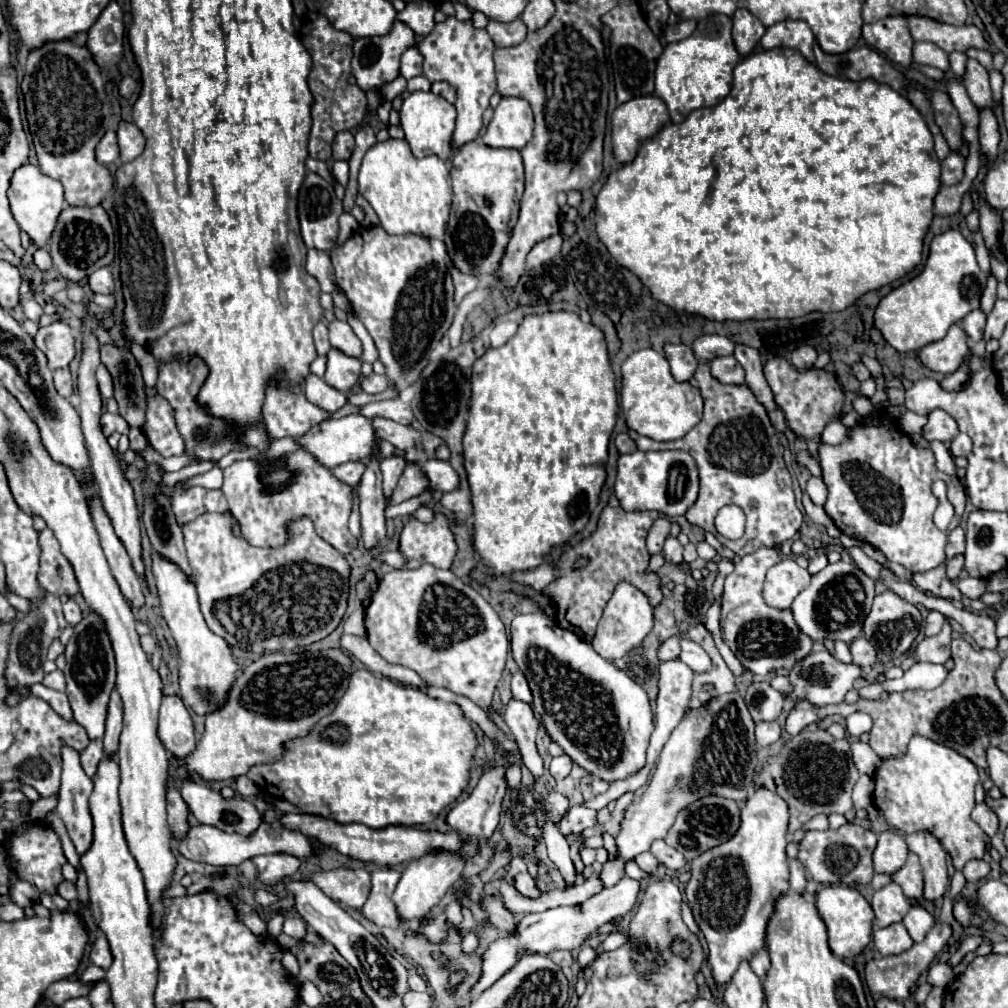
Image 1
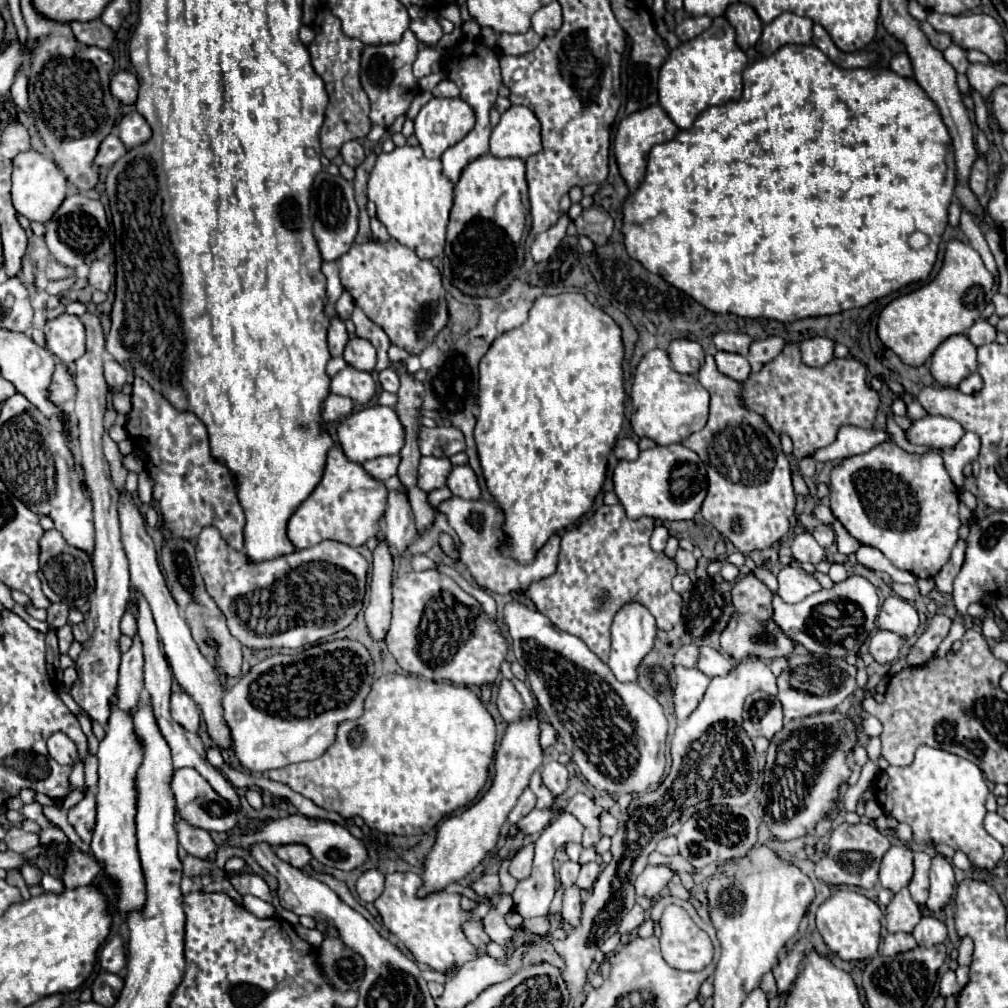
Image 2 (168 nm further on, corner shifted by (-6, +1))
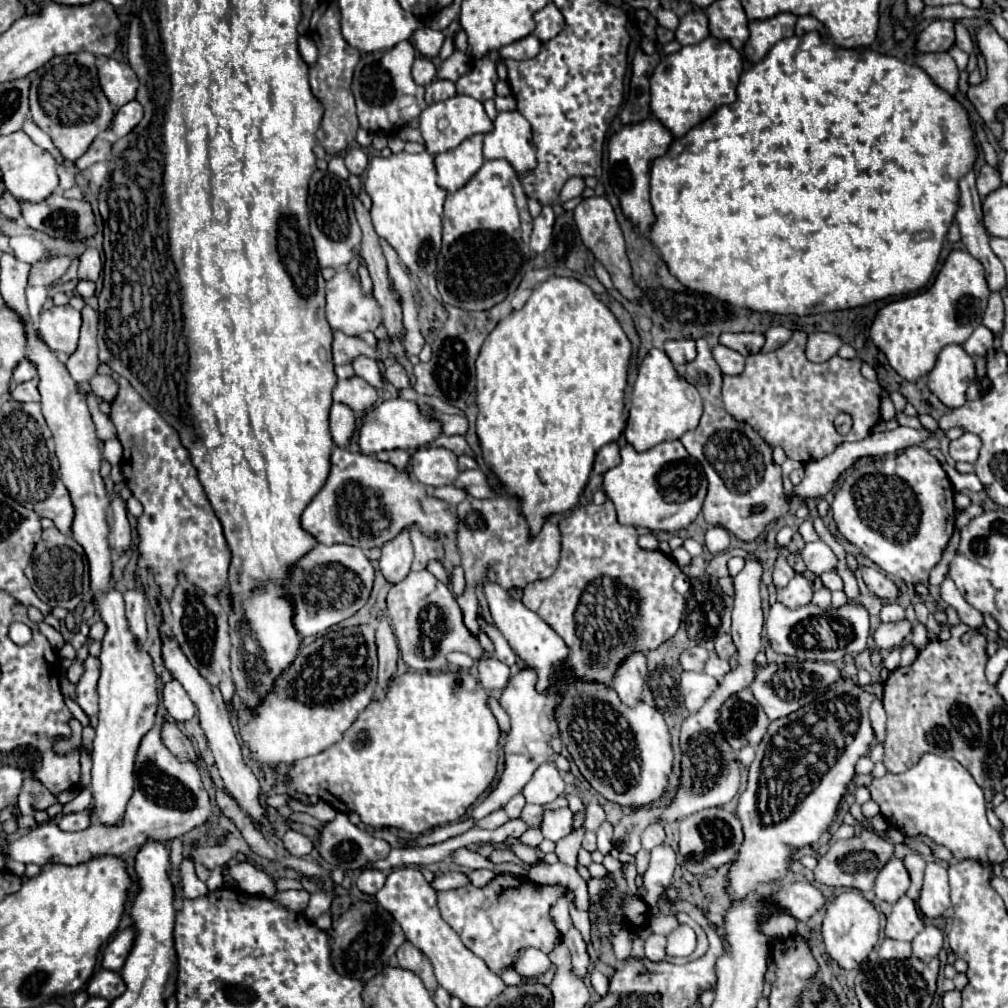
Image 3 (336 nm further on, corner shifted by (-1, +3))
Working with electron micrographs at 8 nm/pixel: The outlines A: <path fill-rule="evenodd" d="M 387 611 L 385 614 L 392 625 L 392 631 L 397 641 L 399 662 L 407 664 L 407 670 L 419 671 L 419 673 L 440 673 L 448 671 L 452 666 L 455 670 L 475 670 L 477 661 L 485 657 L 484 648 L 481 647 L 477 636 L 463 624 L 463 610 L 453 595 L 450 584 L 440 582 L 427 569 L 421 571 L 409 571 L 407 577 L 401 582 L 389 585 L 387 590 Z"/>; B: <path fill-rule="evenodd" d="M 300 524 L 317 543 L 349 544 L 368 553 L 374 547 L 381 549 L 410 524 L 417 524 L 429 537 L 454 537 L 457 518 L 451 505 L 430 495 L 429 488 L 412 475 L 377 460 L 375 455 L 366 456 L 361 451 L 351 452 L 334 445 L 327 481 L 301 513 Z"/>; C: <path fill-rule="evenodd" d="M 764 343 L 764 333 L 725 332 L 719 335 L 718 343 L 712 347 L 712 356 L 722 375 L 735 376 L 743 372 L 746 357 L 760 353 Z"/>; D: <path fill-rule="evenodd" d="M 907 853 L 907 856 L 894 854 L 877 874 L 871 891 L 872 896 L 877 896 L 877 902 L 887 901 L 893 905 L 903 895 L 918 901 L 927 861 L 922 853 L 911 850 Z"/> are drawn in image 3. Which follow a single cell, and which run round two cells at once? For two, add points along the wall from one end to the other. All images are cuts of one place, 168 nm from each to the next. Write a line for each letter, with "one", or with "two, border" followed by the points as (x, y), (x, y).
A: two, border (476, 662), (466, 653), (453, 651), (446, 657), (446, 660), (451, 665)
B: one
C: two, border (717, 343), (735, 349), (745, 357)
D: two, border (902, 856), (901, 859), (909, 877), (906, 894)

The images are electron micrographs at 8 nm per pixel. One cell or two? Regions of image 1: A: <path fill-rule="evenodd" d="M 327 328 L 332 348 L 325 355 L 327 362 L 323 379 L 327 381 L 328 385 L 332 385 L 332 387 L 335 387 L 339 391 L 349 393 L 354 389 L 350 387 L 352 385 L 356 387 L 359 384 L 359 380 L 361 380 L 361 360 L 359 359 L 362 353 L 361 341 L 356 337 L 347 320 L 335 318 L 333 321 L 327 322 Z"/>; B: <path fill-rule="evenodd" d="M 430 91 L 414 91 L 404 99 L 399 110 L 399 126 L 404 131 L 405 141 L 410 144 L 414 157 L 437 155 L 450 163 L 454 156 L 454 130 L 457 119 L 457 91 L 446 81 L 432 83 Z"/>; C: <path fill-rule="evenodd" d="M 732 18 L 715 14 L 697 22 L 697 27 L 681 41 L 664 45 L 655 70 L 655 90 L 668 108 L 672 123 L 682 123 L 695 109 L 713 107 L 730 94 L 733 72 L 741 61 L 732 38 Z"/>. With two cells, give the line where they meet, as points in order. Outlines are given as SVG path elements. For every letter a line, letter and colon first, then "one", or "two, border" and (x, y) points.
A: two, border (332, 348), (339, 348), (351, 356), (359, 357)
B: two, border (430, 90), (435, 94), (440, 94), (450, 103), (455, 104)
C: one

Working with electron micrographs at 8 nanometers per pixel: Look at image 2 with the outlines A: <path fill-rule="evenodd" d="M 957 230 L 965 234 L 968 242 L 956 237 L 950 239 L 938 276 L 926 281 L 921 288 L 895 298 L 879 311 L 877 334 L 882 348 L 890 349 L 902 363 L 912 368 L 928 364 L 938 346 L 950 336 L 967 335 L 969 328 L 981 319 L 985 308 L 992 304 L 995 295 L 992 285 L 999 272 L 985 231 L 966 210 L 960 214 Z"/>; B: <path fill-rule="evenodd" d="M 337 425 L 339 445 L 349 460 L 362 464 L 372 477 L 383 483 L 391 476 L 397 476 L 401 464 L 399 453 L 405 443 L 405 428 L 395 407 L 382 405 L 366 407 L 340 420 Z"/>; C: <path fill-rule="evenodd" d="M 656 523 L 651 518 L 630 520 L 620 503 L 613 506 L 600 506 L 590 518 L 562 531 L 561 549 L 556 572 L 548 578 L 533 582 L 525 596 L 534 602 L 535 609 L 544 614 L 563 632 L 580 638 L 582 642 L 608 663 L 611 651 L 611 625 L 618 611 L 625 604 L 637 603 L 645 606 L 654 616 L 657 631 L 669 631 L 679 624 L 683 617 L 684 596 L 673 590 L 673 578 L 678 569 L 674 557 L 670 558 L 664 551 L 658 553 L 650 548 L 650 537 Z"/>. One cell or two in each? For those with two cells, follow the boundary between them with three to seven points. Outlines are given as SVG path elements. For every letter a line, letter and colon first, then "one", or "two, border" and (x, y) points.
A: two, border (968, 242), (979, 255), (985, 268), (993, 276)
B: two, border (398, 455), (380, 455), (372, 459), (365, 459), (361, 463)
C: one

